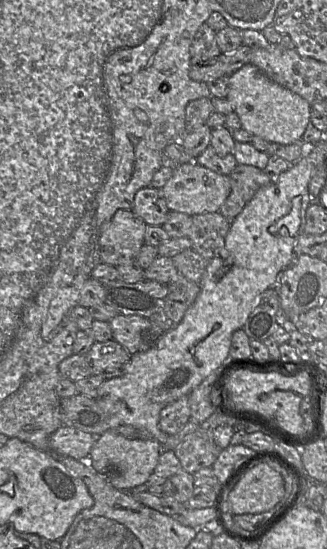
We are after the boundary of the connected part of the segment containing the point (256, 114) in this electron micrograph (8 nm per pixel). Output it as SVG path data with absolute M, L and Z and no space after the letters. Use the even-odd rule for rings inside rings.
M251 63L226 76L226 99L239 117L242 128L267 142L291 144L301 140L310 122L311 107L304 98L275 83Z

